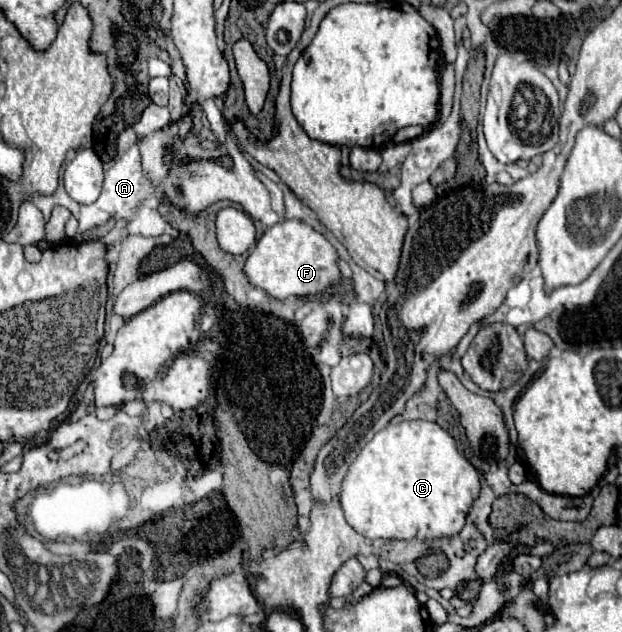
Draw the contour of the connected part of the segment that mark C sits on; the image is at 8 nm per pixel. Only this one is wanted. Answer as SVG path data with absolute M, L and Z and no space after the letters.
M403 420L385 426L361 448L341 482L339 502L345 512L345 520L367 538L435 540L461 532L479 488L479 472L457 450L449 432L445 432L437 422Z

